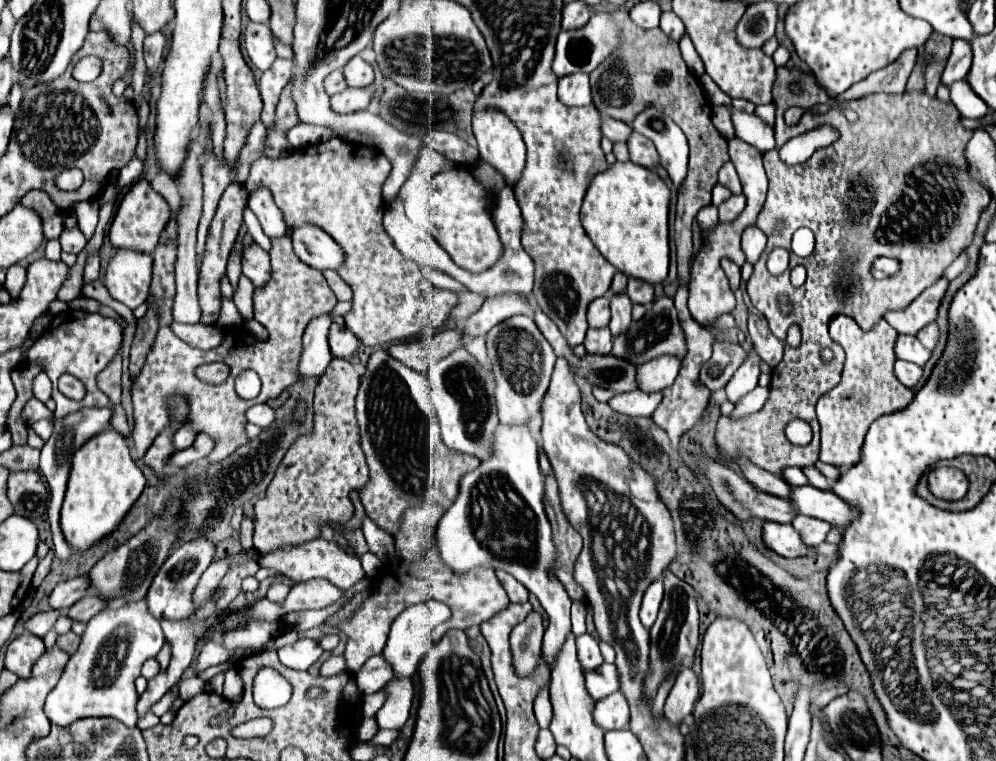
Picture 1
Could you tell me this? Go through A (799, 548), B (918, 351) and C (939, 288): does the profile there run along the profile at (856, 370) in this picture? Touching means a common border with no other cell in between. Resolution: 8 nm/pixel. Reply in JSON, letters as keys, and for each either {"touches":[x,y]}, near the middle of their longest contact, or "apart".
{"A":"apart","B":{"touches":[894,347]},"C":{"touches":[891,325]}}

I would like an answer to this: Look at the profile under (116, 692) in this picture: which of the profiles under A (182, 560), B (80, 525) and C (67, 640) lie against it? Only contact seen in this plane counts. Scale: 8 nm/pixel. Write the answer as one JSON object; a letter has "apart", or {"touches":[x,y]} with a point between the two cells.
{"A":{"touches":[150,611]},"B":"apart","C":{"touches":[77,646]}}

